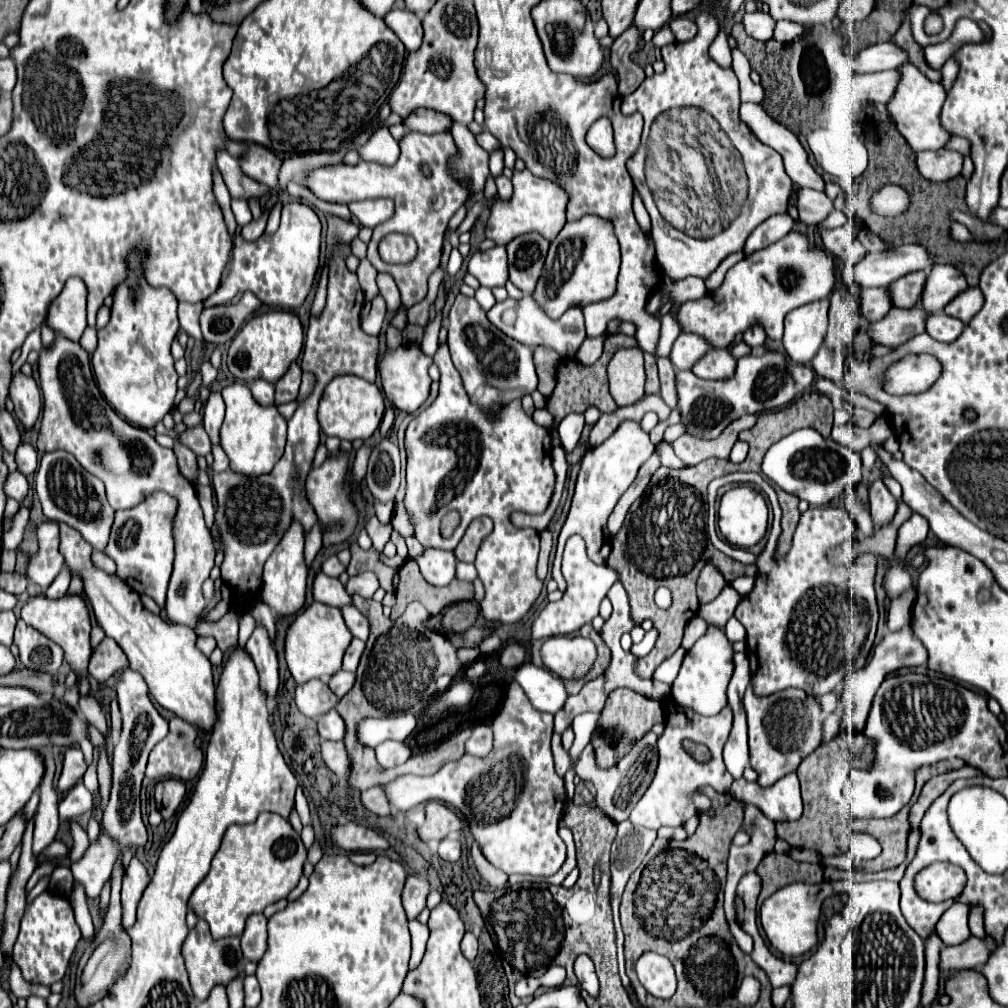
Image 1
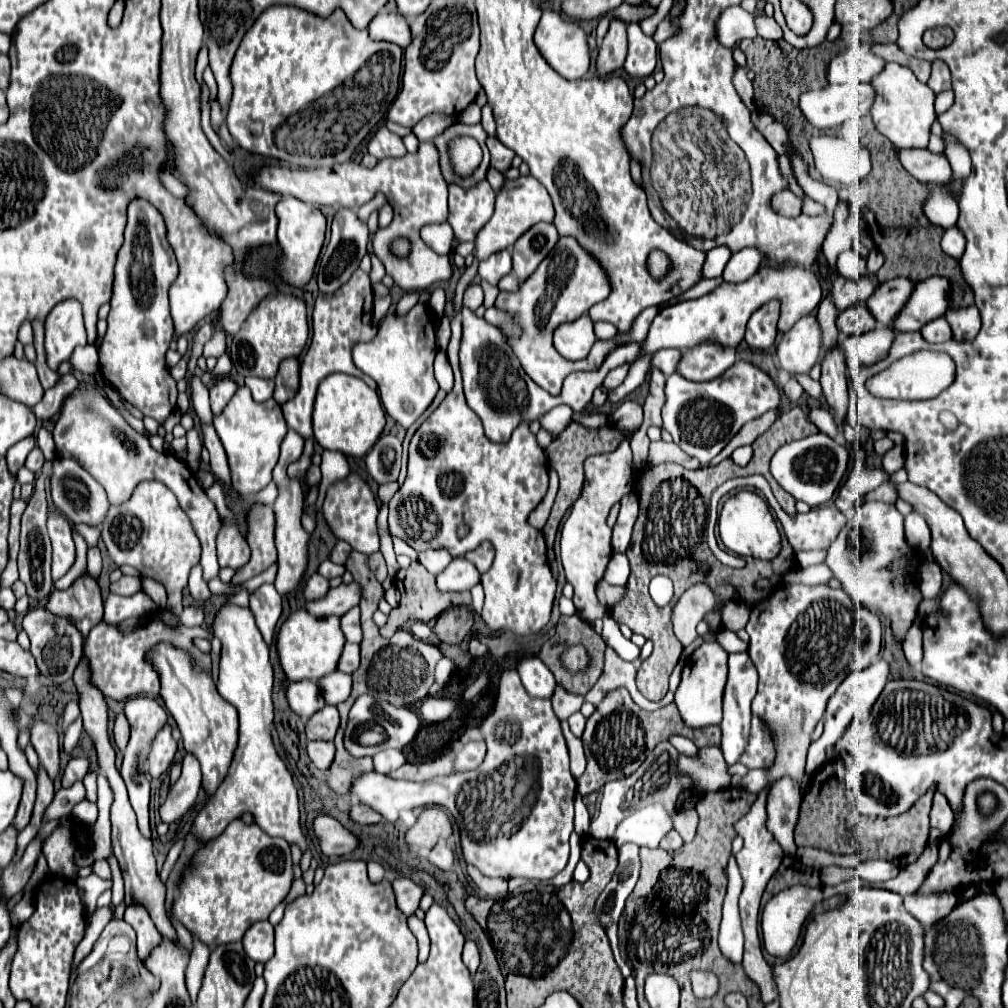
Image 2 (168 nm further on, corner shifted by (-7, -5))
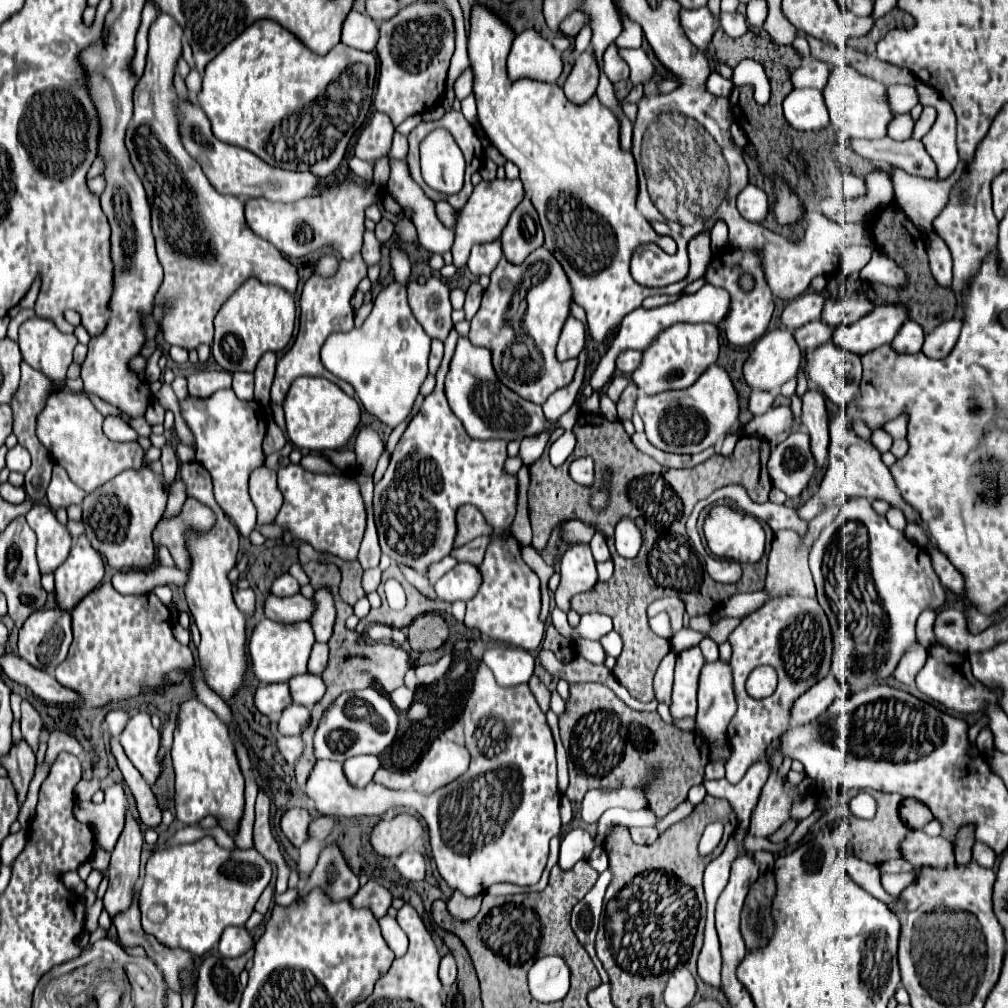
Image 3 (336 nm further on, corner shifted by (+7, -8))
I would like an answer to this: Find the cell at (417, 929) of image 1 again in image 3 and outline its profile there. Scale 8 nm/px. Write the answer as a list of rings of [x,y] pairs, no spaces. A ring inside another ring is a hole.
[[[383,916],[379,920],[379,928],[381,928],[381,934],[383,934],[387,946],[395,952],[395,956],[403,956],[407,952],[409,940],[407,940],[405,932],[401,932],[397,920],[391,918],[391,916]]]

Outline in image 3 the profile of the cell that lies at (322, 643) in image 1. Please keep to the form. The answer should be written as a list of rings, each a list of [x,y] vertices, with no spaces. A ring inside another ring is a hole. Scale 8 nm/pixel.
[[[261,620],[249,638],[249,662],[251,670],[259,682],[287,682],[289,676],[297,676],[307,672],[309,648],[313,648],[315,636],[309,628],[309,622],[295,622],[295,624],[277,624],[273,620]]]

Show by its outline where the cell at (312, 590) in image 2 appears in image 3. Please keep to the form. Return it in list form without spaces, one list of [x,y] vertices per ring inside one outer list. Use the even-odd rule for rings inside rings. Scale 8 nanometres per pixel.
[[[283,574],[271,584],[271,592],[275,596],[293,596],[299,592],[299,584],[297,584],[297,580],[293,580],[293,576]]]

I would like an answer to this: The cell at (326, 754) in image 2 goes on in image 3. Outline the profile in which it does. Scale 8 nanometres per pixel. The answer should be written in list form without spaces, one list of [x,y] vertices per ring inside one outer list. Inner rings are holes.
[[[279,736],[277,738],[277,748],[281,756],[287,760],[287,764],[295,764],[297,756],[301,756],[301,738],[299,736]]]

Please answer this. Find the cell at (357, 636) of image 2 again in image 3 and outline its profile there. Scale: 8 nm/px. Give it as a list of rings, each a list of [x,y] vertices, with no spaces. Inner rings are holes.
[[[321,588],[313,594],[315,610],[309,618],[315,640],[317,642],[327,642],[331,632],[333,632],[333,620],[335,620],[335,608],[333,608],[333,596],[327,588]]]

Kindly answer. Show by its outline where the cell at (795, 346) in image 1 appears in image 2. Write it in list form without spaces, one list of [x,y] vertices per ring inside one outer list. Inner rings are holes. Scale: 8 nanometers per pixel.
[[[803,315],[777,345],[779,369],[809,373],[821,355],[821,325],[815,315]]]

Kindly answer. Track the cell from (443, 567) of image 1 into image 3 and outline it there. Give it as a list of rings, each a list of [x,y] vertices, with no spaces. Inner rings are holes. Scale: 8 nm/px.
[[[459,562],[453,570],[449,570],[443,578],[437,580],[435,592],[439,600],[457,602],[457,600],[471,600],[481,586],[481,572],[475,564]]]

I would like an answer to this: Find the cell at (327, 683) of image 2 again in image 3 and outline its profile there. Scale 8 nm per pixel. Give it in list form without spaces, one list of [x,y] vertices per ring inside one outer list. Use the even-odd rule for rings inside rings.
[[[309,672],[293,676],[287,684],[289,684],[289,690],[291,690],[293,702],[307,706],[307,708],[311,708],[325,694],[325,684],[323,684],[321,676],[315,676],[315,674],[309,674]]]

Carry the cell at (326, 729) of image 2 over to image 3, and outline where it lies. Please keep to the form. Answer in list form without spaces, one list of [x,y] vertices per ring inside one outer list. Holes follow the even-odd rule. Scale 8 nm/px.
[[[289,704],[279,718],[279,734],[283,736],[291,736],[291,734],[299,734],[301,728],[305,728],[305,724],[309,724],[309,710],[305,706],[297,706],[297,704]]]

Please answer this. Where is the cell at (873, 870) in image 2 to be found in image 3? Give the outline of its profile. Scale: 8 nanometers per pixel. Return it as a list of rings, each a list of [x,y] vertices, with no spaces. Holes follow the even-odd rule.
[[[916,868],[907,874],[883,874],[881,884],[887,894],[897,896],[897,892],[901,892],[901,888],[905,888],[905,884],[911,884],[917,879],[918,872],[919,869]]]

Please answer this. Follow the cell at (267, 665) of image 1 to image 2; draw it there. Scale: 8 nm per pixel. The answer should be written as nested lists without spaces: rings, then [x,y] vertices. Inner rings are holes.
[[[263,583],[253,595],[249,609],[255,615],[255,623],[265,639],[265,643],[271,647],[273,637],[275,637],[275,625],[281,617],[281,595],[277,593],[275,585]]]

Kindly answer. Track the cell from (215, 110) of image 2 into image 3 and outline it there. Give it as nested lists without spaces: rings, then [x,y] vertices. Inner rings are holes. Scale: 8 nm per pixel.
[[[195,68],[190,70],[188,76],[185,79],[185,84],[191,94],[197,95],[201,90],[202,76]]]

